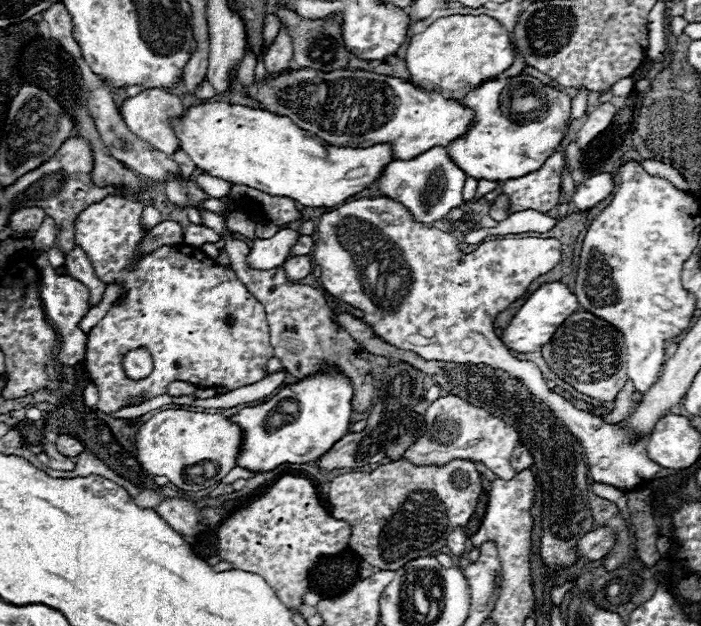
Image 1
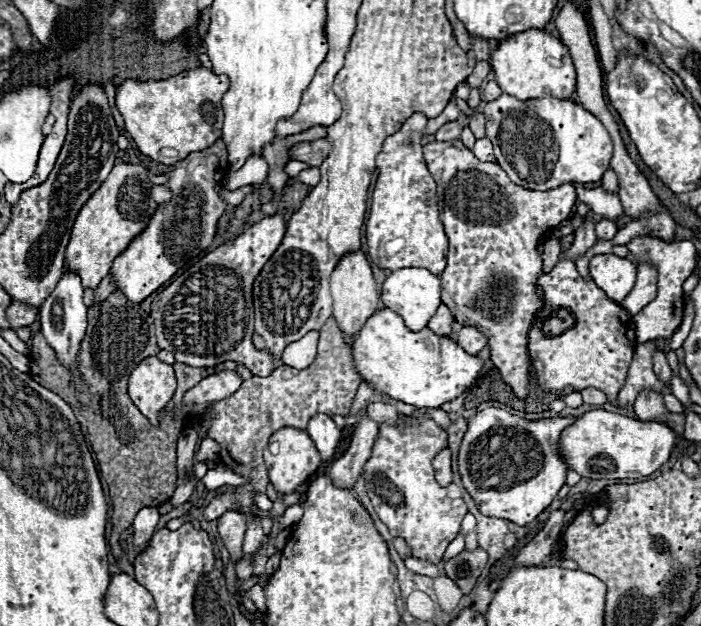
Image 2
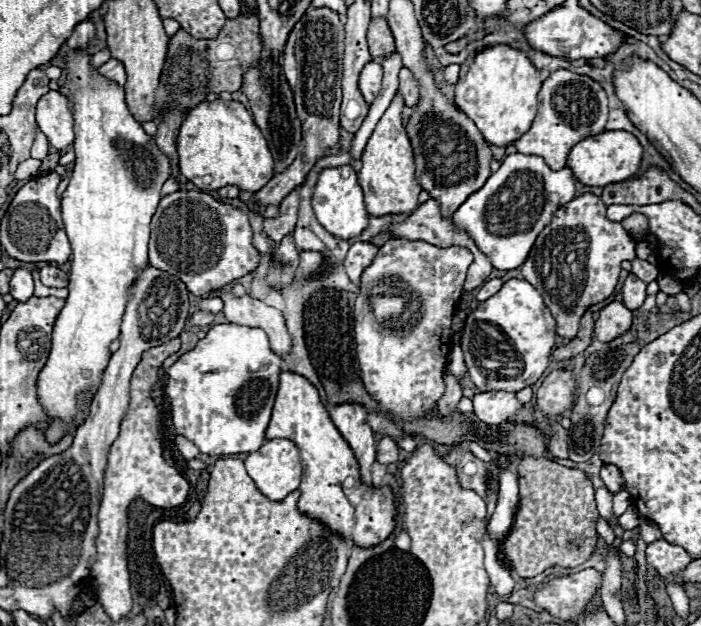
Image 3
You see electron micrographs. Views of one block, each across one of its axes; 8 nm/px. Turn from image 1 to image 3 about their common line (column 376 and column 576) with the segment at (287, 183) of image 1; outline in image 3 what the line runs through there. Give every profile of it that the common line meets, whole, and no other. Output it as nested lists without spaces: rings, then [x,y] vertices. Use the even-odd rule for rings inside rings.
[[[606,130],[602,134],[596,134],[596,136],[590,136],[578,142],[568,156],[568,166],[572,168],[578,182],[586,186],[608,186],[608,184],[624,182],[630,176],[634,176],[640,170],[642,152],[644,150],[632,132]]]

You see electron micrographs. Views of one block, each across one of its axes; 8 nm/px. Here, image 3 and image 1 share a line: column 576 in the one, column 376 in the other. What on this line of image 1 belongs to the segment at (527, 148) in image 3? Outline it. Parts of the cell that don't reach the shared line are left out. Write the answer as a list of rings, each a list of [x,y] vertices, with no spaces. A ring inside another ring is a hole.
[[[294,70],[272,82],[264,80],[248,90],[248,96],[272,114],[288,116],[306,132],[312,132],[334,146],[366,148],[378,142],[392,142],[394,160],[410,160],[432,146],[448,146],[472,124],[474,112],[458,100],[442,98],[394,76],[364,70]]]

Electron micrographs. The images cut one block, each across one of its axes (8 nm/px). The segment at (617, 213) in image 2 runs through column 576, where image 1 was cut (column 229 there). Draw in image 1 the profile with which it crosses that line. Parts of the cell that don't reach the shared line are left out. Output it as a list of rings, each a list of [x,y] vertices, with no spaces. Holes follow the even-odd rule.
[[[200,174],[198,178],[198,184],[204,188],[204,192],[206,194],[210,194],[212,198],[228,198],[228,194],[230,194],[230,182],[224,182],[224,180],[220,180],[220,178],[212,178],[212,176],[208,176],[208,174]]]

